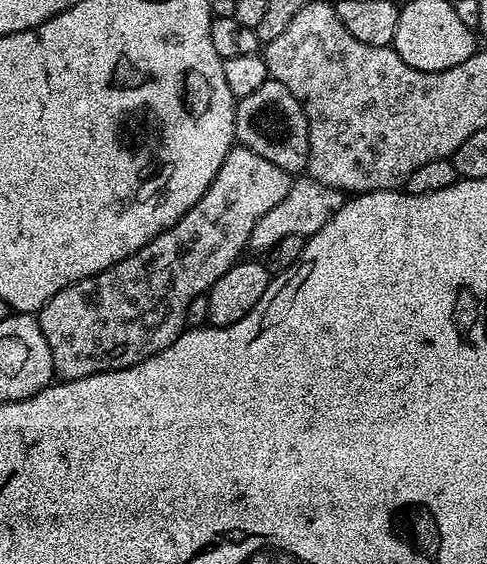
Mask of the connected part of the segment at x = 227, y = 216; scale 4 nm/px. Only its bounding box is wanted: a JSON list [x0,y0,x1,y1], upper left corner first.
[37,146,292,382]

